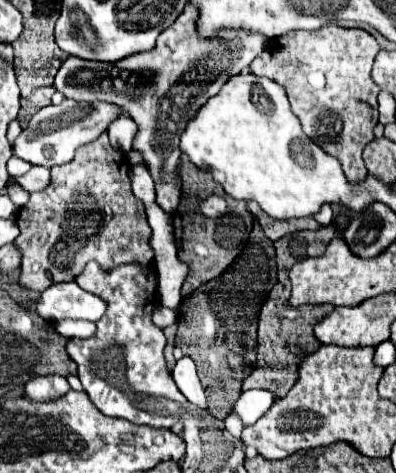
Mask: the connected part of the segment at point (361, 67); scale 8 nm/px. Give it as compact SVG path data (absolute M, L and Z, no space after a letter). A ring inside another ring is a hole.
M324 24L318 30L294 30L294 32L288 32L288 34L282 34L278 38L270 40L266 50L258 58L254 58L254 62L250 64L250 74L256 74L260 78L270 78L286 90L292 114L298 116L304 134L312 142L316 142L324 152L332 154L334 158L338 158L342 162L344 174L350 182L358 182L358 178L362 180L368 174L364 160L362 160L362 150L368 142L374 140L372 128L378 124L376 96L378 96L380 88L370 78L370 70L372 70L378 50L380 50L378 42L364 30ZM314 70L322 70L326 76L326 84L320 90L316 90L308 84L308 72L314 72Z

